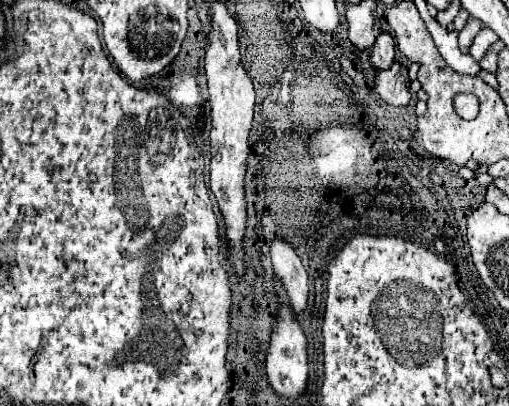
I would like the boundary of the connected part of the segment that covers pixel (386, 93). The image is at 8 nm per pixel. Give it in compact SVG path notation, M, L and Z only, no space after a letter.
M393 62L391 68L377 72L375 76L377 94L391 106L407 106L411 100L407 68L399 62Z

